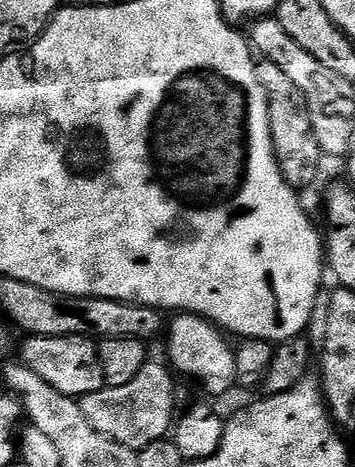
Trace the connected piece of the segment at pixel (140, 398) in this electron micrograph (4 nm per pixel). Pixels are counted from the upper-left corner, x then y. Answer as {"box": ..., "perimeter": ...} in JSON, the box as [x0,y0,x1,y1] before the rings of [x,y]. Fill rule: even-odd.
{"box":[79,359,177,451],"perimeter":[[[148,359],[145,367],[141,367],[141,371],[137,371],[136,377],[130,383],[125,383],[121,387],[104,387],[81,398],[79,406],[85,419],[89,419],[89,427],[93,427],[93,431],[121,443],[126,449],[136,451],[149,447],[149,443],[154,441],[164,440],[172,432],[177,420],[177,412],[175,413],[175,379],[177,377],[163,361],[162,363],[155,359]]]}

